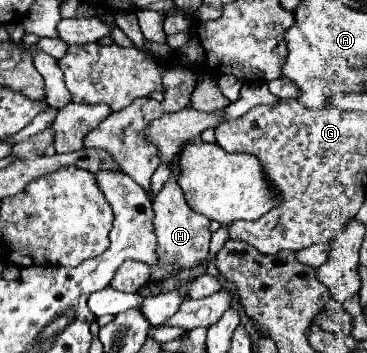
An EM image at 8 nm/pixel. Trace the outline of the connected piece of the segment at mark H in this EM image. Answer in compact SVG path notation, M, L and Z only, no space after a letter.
M172 175L166 185L160 189L160 193L154 197L152 203L154 209L154 233L158 237L158 265L152 267L150 279L168 279L178 275L186 269L196 269L206 263L208 259L208 243L210 243L210 219L198 215L190 209L190 205L184 199L182 189L176 183L176 177Z

